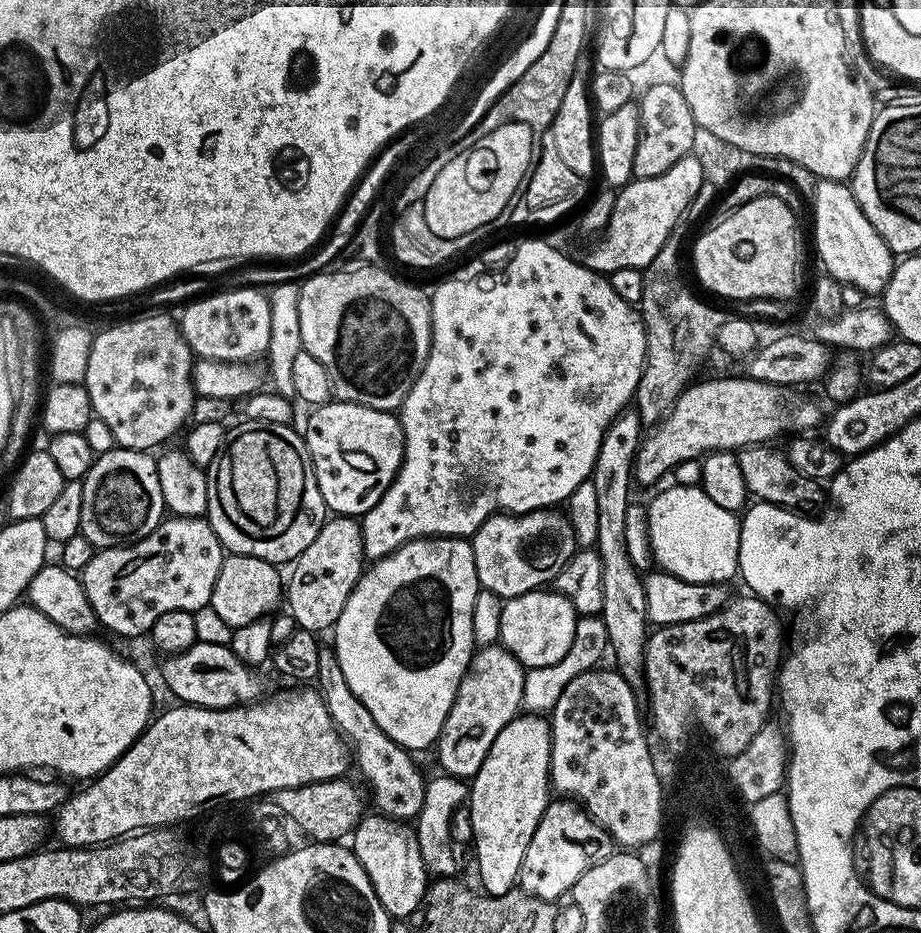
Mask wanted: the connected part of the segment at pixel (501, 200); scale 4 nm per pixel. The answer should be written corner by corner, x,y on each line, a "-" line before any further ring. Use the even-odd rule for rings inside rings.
510,124
508,128
500,128
500,132
492,132
480,148
472,148
472,152
460,157
441,172
436,184
432,183
432,196
428,196
428,227
438,234
438,238
457,238
458,235
469,234
497,219
504,212
510,193
516,188
516,180
520,180
520,172
524,172
524,164
528,164
528,128
520,128
520,124

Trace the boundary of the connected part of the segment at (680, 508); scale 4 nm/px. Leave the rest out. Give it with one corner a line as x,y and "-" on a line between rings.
671,486
665,492
660,492
648,504
648,544
652,547
652,556
657,560
659,567
665,572
674,574
678,578
682,578
686,582
706,582
707,584
724,584
728,582
731,576
737,575
740,566
740,520
737,513
730,510
722,510
722,506
717,506
712,499
704,493
703,487
682,488
679,486

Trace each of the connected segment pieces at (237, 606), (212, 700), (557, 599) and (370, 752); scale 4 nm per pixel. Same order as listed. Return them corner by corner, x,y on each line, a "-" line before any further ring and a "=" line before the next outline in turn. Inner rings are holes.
225,555
222,566
218,570
218,578
214,582
210,607
214,610
214,614
218,614
218,618
222,618
222,622
226,622
232,629
271,617
277,611
275,608
279,604
281,607
282,597
286,592
282,580
280,584
280,572
281,569
277,565
266,562
262,558
=
191,644
185,652
177,656
168,656
160,672
164,675
164,684
177,696
179,703
193,708
239,708
241,704
251,704
261,699
260,680
253,669
243,664
227,644
=
537,590
504,601
499,643
512,652
525,669
554,666
574,642
578,613
575,606
557,590
=
324,646
320,649
315,683
334,726
350,749
351,763
360,771
359,779
366,785
371,807
373,804
376,807
373,809
379,815
388,816
391,820
415,821
422,810
426,777
416,769
416,764
412,761
413,753
401,744
395,744
384,733
382,726
374,722
370,710
362,706
358,694
350,690
350,685
342,674
342,666
338,666
338,658
331,647

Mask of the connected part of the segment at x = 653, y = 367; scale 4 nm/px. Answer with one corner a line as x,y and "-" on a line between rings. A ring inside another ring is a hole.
679,231
672,232
670,238
666,238
666,242
662,246
662,250
658,250
658,254
654,258
654,262
650,262
648,267
643,269
644,273
644,289
642,290
642,302
638,306
640,318
644,322
644,333
646,334
646,358
644,359
644,373
640,376
640,381
636,387
636,394
634,397
634,411
640,416
640,423
644,426
655,426
663,420
665,414
672,409
674,402
684,392
684,389
688,387
690,381
693,379
692,371
703,362
708,356
708,351
713,351
716,335
718,330
724,325
726,316
722,314
716,308
707,308
694,293
688,289
688,284
684,281
684,276
680,273
680,235

